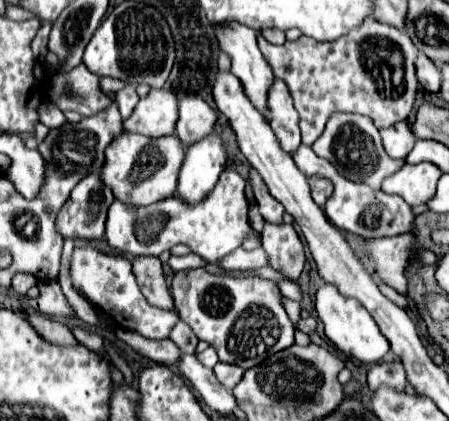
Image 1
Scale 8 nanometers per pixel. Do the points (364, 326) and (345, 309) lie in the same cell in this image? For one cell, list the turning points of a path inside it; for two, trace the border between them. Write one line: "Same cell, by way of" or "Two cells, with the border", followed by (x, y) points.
Same cell, by way of (364, 322)

